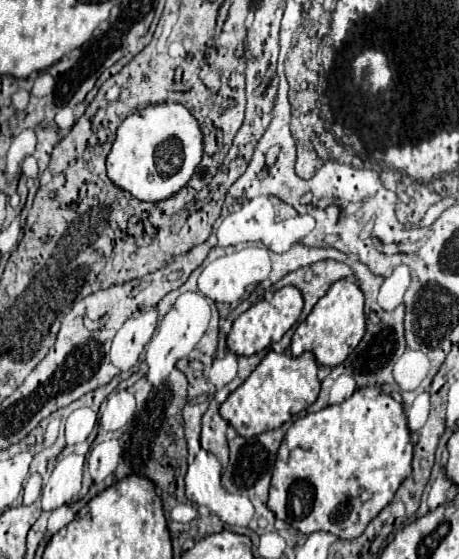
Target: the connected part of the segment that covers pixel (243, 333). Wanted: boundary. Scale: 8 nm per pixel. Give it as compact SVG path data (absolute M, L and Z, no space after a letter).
M283 287L283 289L275 291L271 301L269 301L269 297L261 299L259 303L251 305L245 313L241 313L233 321L233 327L227 335L227 349L235 355L245 355L245 357L267 349L269 345L277 343L297 323L301 309L303 309L303 299L301 299L301 291L297 291L297 287Z

